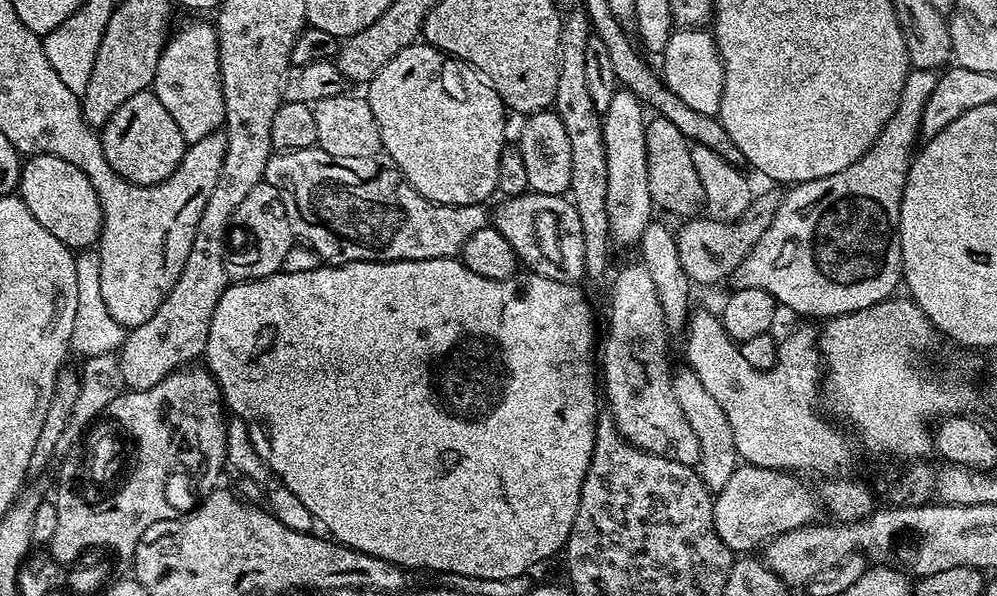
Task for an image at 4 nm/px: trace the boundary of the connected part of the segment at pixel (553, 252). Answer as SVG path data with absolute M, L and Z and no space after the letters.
M529 190L523 196L510 196L500 202L496 216L494 212L494 227L510 246L514 246L517 261L523 267L525 264L529 273L567 284L585 279L586 246L582 246L582 222L571 199Z

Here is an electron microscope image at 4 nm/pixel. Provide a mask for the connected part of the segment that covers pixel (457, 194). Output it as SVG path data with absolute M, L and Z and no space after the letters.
M417 42L406 46L406 50L394 54L394 58L390 58L390 62L386 62L382 70L378 70L376 77L367 81L366 88L368 88L368 92L366 91L368 105L370 110L374 110L374 118L378 122L380 147L396 163L396 167L400 169L400 175L410 186L414 186L414 190L418 190L418 194L422 194L424 199L432 200L436 204L484 204L488 202L492 194L494 195L497 191L499 158L506 145L506 139L504 139L506 109L502 98L475 68L465 64L462 60L457 60L454 56L449 56L447 52L440 52L432 44Z

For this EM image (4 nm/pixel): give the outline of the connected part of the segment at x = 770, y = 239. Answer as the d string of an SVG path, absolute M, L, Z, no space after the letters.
M912 68L906 78L906 86L902 86L902 98L898 102L898 110L894 110L894 118L890 118L890 122L886 122L882 134L878 134L878 138L872 143L870 150L866 150L866 154L862 154L862 158L858 158L858 162L846 166L846 170L842 170L838 174L830 174L826 178L807 180L801 184L791 185L791 187L783 193L780 205L778 206L778 214L774 218L774 222L770 222L770 230L766 230L766 234L762 234L762 238L758 238L754 250L750 250L747 258L736 268L734 273L734 281L736 280L734 284L736 288L761 288L776 299L777 305L784 305L792 309L793 313L799 315L801 312L804 318L817 316L820 322L824 322L834 316L845 316L851 312L866 310L870 306L881 304L883 300L889 299L889 297L895 293L892 291L894 291L896 287L898 289L901 287L902 250L900 249L900 203L902 202L902 194L906 186L906 178L908 177L908 166L914 159L914 149L918 144L922 110L926 110L926 98L930 98L931 92L934 91L936 78L937 73L933 70Z

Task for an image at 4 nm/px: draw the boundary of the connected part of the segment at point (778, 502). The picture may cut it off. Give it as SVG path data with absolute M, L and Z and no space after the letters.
M747 464L737 465L729 481L713 497L715 529L728 548L736 554L750 550L794 529L811 525L818 510L820 500L793 473Z

